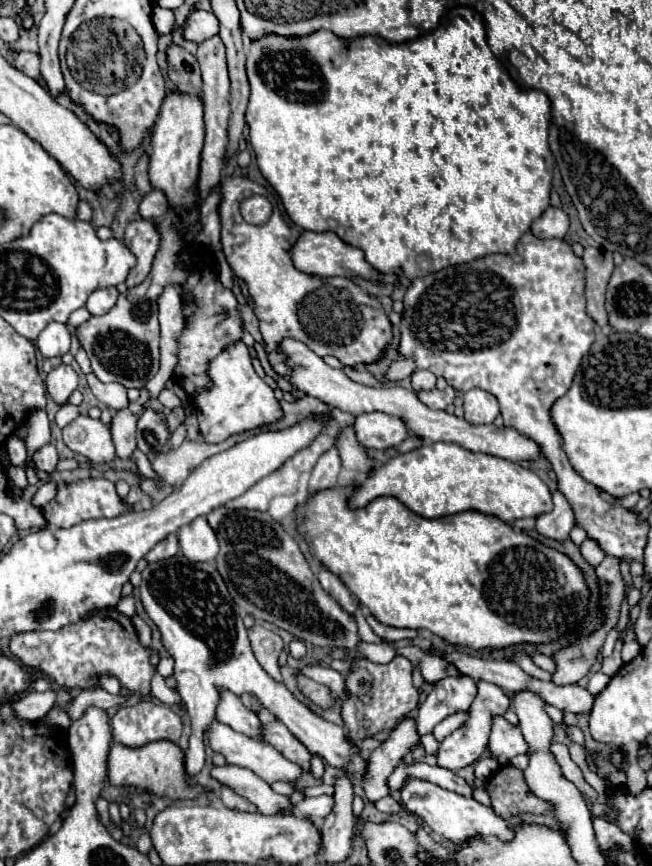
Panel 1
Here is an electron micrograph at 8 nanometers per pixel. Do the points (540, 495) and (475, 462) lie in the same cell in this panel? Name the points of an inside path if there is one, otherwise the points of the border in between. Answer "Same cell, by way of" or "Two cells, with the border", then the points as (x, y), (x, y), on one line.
Same cell, by way of (539, 489), (514, 476), (479, 476)

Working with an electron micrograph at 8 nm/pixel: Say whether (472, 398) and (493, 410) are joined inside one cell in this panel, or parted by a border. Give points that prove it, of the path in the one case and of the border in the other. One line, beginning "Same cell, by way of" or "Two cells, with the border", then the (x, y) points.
Same cell, by way of (483, 401)

